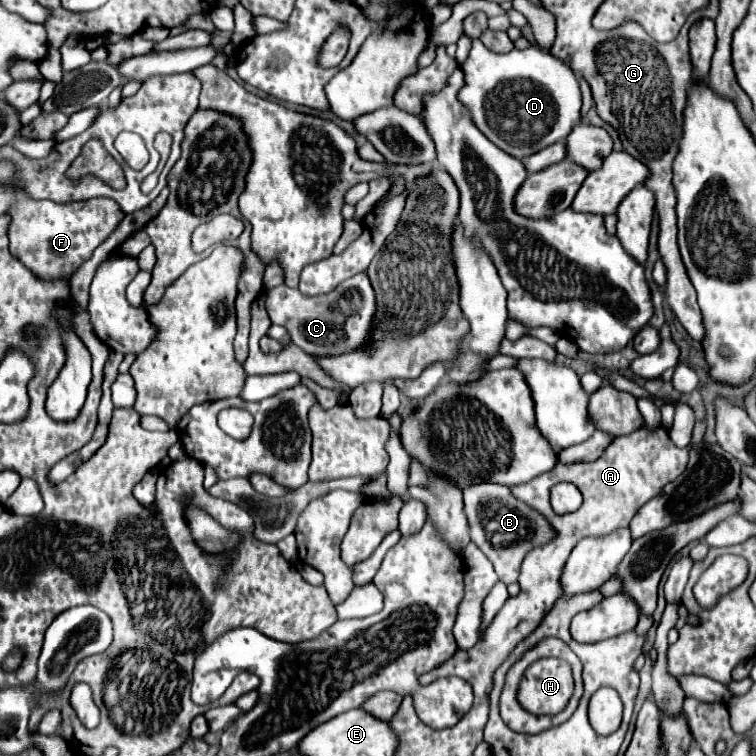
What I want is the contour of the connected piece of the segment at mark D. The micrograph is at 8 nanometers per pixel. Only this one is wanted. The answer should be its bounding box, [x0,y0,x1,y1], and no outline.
[459,38,581,158]

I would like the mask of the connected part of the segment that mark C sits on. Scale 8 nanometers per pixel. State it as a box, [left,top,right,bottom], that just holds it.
[267,274,375,354]

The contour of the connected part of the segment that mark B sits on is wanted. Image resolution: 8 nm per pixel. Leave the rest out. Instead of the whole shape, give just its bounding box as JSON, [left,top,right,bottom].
[463,484,551,584]

